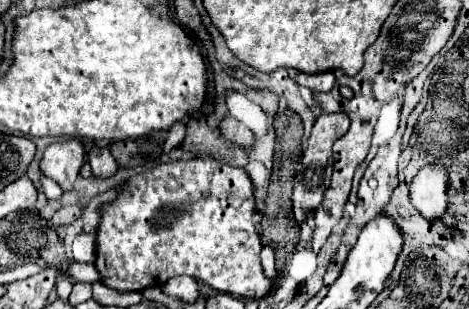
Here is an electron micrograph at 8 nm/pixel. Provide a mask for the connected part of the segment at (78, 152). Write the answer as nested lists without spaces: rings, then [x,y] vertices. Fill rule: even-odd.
[[[80,139],[52,143],[44,151],[40,169],[46,177],[54,179],[64,191],[70,191],[80,173],[84,157],[86,157],[86,147]]]

